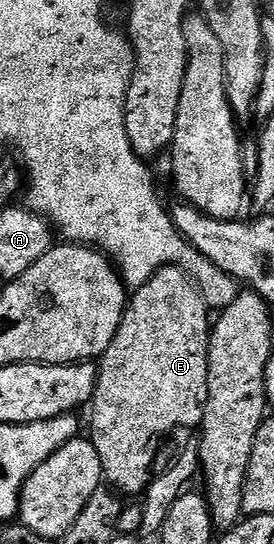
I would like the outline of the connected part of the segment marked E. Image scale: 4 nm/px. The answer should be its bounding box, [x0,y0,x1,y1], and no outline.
[88,267,212,497]

